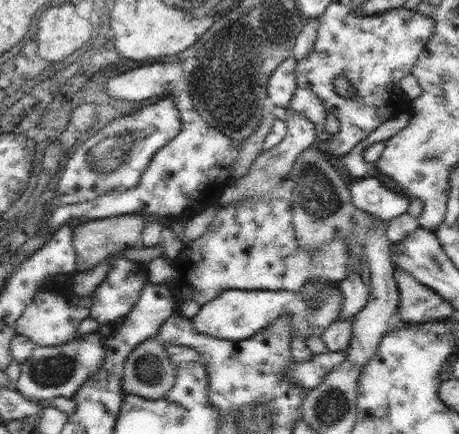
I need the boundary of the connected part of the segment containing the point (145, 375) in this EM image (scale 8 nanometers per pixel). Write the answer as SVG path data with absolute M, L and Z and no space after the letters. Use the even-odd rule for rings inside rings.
M156 337L149 338L128 355L122 375L123 391L145 399L162 399L176 385L176 373L166 345Z

